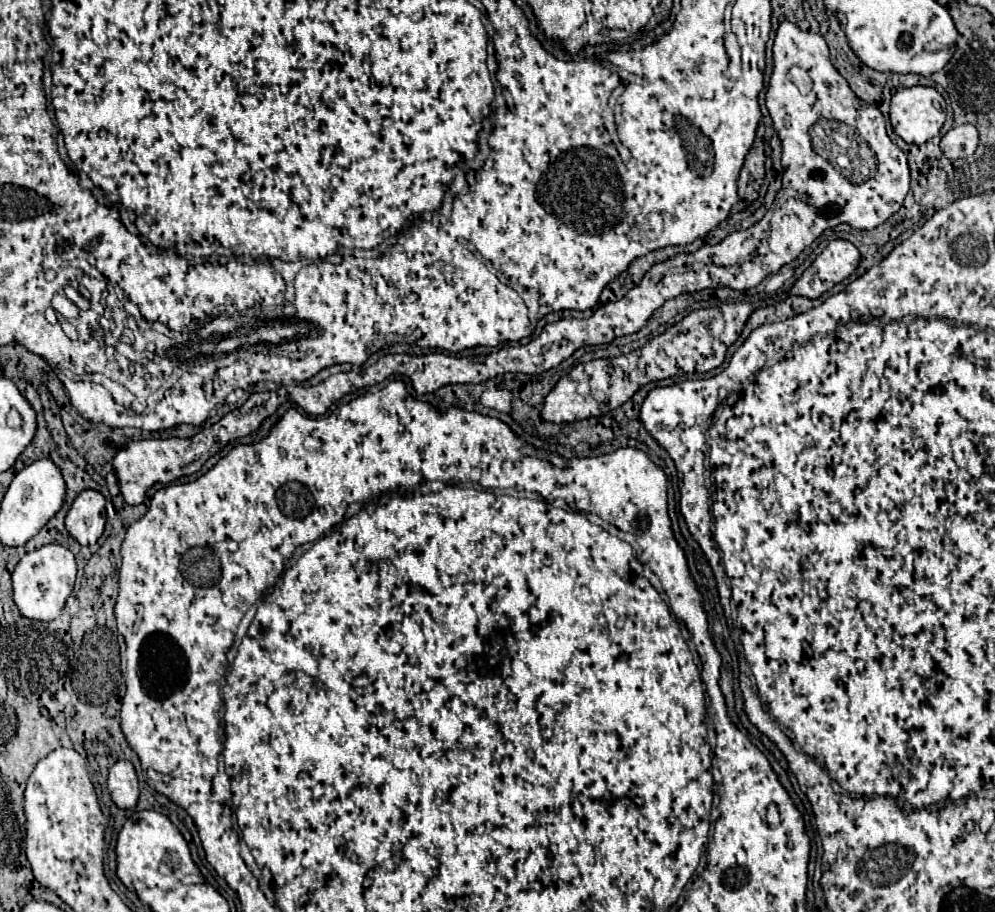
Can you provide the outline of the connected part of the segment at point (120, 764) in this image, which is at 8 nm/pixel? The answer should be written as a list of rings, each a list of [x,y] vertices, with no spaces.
[[[116,761],[108,773],[108,791],[116,807],[134,809],[138,803],[138,777],[130,761]]]

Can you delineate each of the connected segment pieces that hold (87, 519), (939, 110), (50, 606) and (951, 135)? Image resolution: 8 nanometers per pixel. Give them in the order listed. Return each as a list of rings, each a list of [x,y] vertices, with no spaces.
[[[86,489],[82,491],[68,515],[66,515],[66,529],[80,545],[96,545],[104,533],[106,525],[106,499],[100,491]]]
[[[908,87],[890,103],[890,123],[904,141],[922,145],[936,137],[946,119],[944,97],[934,87]]]
[[[44,545],[40,549],[26,553],[16,565],[12,573],[14,603],[20,609],[20,613],[28,619],[52,621],[62,613],[64,603],[72,593],[74,579],[76,579],[76,559],[72,551],[64,545]]]
[[[966,123],[966,125],[958,125],[954,129],[950,129],[942,141],[940,141],[942,153],[948,159],[960,159],[960,157],[970,157],[976,147],[978,147],[978,131],[974,125]]]

